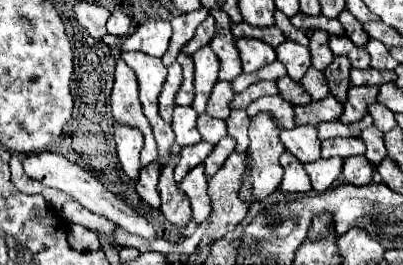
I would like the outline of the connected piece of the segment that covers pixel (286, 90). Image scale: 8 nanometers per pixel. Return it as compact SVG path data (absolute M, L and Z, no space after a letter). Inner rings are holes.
M282 77L276 81L278 85L278 95L282 95L282 99L286 99L292 105L306 105L310 103L310 95L306 95L304 87L296 81L292 81L290 77Z

